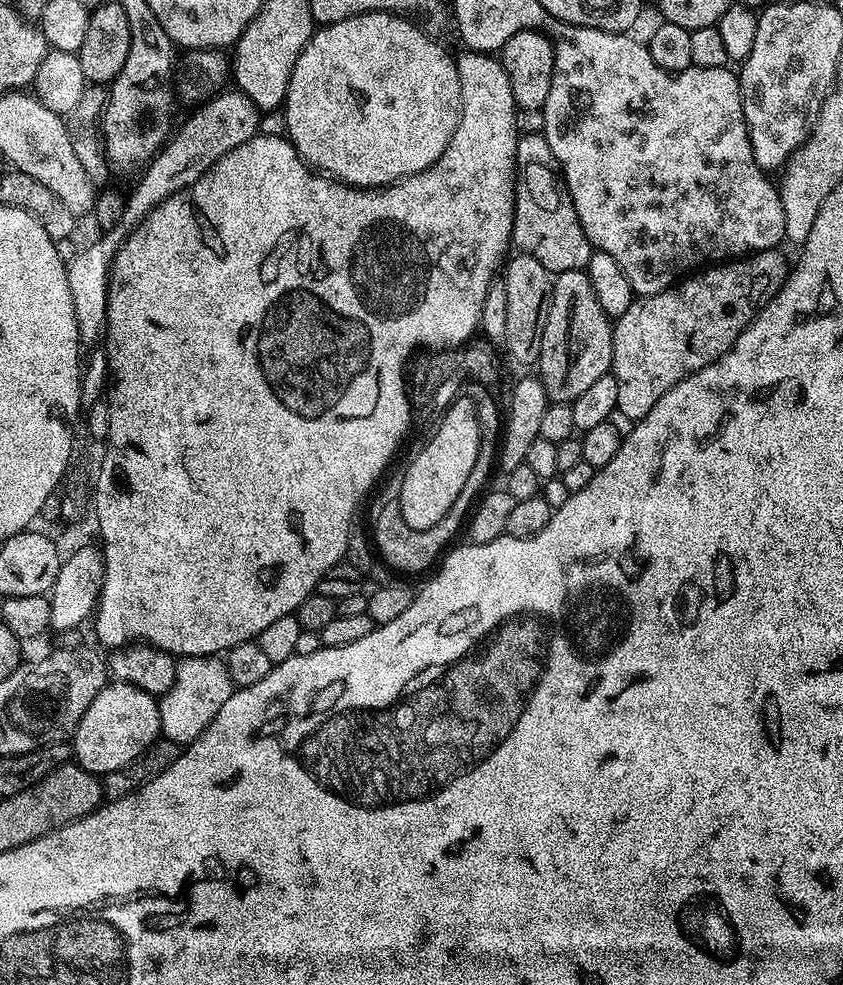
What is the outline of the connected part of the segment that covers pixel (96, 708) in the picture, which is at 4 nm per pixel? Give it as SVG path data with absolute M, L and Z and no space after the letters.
M109 682L104 689L90 702L86 714L78 722L75 732L70 737L70 747L75 763L93 774L107 774L114 770L122 770L130 762L151 748L157 740L161 739L160 705L157 697L150 695L146 690L138 690L138 686L130 686L119 682Z

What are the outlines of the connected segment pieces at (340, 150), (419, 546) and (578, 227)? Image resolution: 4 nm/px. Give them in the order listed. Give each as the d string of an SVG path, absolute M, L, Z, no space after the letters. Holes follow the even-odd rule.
M363 12L342 22L317 27L306 42L302 54L298 54L298 62L294 62L294 70L290 74L290 82L282 105L286 138L292 143L301 160L317 173L346 184L350 188L363 190L387 188L388 185L397 184L398 181L418 174L434 162L438 162L438 158L442 158L442 150L450 146L450 138L454 138L454 130L458 130L460 121L460 83L456 62L451 55L448 57L447 50L440 44L443 43L426 35L413 21L391 12Z
M480 384L471 385L470 395L476 401L476 413L480 427L480 449L478 458L474 462L474 470L470 470L470 478L466 478L466 486L462 486L462 494L458 494L458 502L454 502L454 506L450 506L450 510L446 510L446 518L442 518L442 522L438 522L438 526L430 526L430 530L414 530L410 526L406 526L400 513L399 503L392 502L392 504L381 506L380 513L377 514L376 521L372 524L372 530L370 526L370 536L374 541L374 548L379 559L381 561L384 559L390 567L397 568L400 572L424 572L428 567L431 569L441 559L445 549L453 543L453 541L451 542L452 535L459 528L461 531L474 501L485 491L484 483L487 482L488 471L492 468L488 455L491 452L493 455L494 445L502 436L502 408L501 405L500 408L496 405L496 400L492 397L493 393ZM492 443L494 443L493 448Z
M535 132L529 136L521 135L516 141L516 209L512 223L511 243L516 244L525 256L538 258L546 270L553 274L566 270L587 269L593 254L593 246L582 230L582 222L578 222L578 210L574 210L572 195L560 171L558 158L554 158L554 150L550 150L550 142L541 133Z

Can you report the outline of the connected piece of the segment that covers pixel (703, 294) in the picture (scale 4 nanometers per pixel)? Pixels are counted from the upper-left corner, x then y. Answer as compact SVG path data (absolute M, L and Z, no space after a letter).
M780 250L753 252L719 266L705 267L699 273L700 280L688 278L667 288L665 292L653 296L636 296L629 309L615 317L612 325L614 350L610 375L618 382L616 410L622 411L632 421L641 420L643 416L650 414L650 410L654 410L654 402L658 402L658 398L662 398L666 390L729 352L737 338L752 323L752 318L761 305L775 298L778 290L782 290L788 280L790 260L782 253Z

